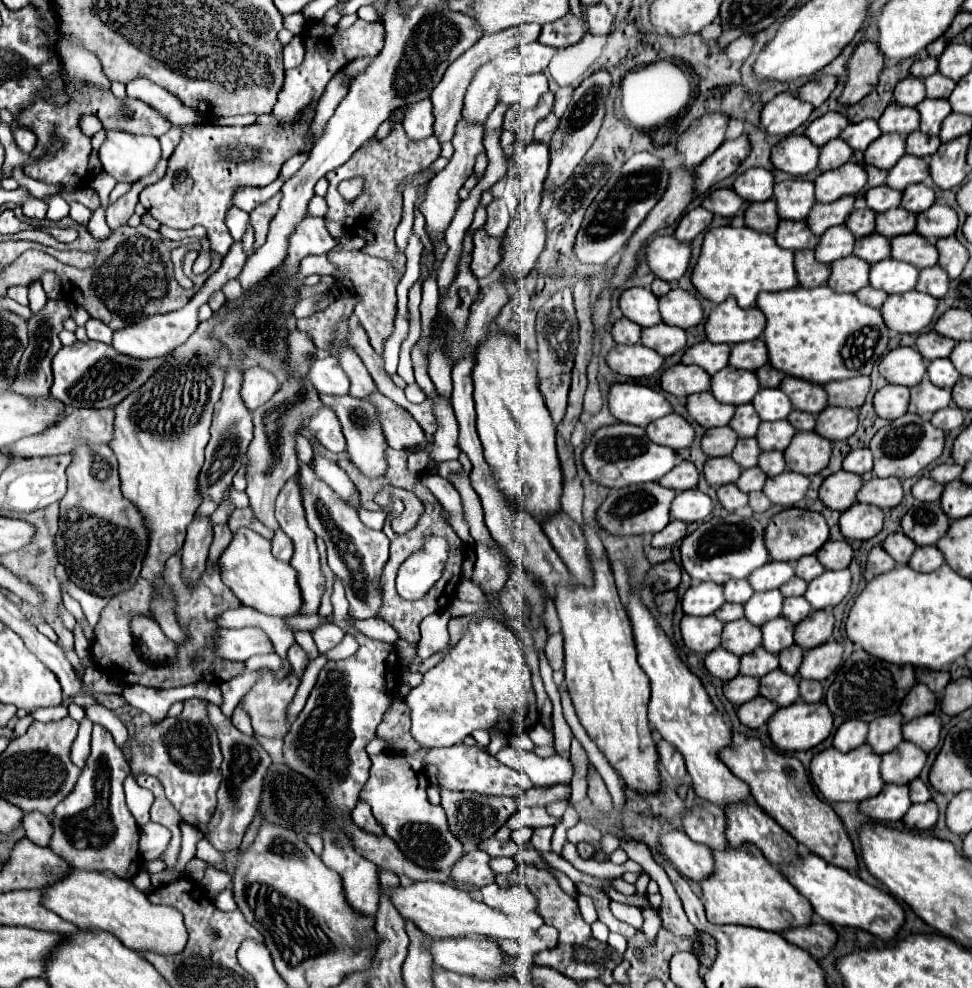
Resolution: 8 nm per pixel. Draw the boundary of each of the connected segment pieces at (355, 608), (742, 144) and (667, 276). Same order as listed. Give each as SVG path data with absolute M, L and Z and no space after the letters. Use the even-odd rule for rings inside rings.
M300 464L300 484L304 488L304 506L306 506L306 520L308 526L314 530L316 536L322 536L328 550L328 564L334 574L338 574L346 586L346 598L350 602L350 616L356 620L376 616L380 608L380 576L382 568L388 560L388 546L390 540L383 531L366 528L356 510L348 506L328 484L318 480L312 468Z
M746 134L726 140L714 154L710 154L700 166L696 166L696 192L704 194L710 186L724 180L726 176L734 174L738 166L748 158L752 144Z
M656 236L646 246L646 264L660 280L666 280L666 282L680 280L688 268L688 262L690 262L690 246L678 242L674 236Z

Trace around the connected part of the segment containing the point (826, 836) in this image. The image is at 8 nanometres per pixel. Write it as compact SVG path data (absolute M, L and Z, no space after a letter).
M748 738L740 746L734 744L726 748L722 752L722 760L734 772L734 776L750 786L750 792L758 806L762 806L762 810L770 818L774 818L796 842L804 844L808 852L838 868L852 872L858 870L858 858L840 816L832 810L828 802L816 798L800 760L788 754L776 754L772 748L764 748L764 744L756 738Z

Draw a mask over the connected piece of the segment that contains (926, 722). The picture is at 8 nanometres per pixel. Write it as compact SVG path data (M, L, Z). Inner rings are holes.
M926 714L926 716L920 716L920 718L904 724L902 736L904 736L904 740L920 746L924 752L930 752L938 744L940 728L942 728L940 718L936 714Z

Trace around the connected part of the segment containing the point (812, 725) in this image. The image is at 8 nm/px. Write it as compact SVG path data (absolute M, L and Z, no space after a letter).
M802 700L778 708L768 720L768 734L782 752L810 750L824 742L832 732L832 714L828 706L804 704Z

